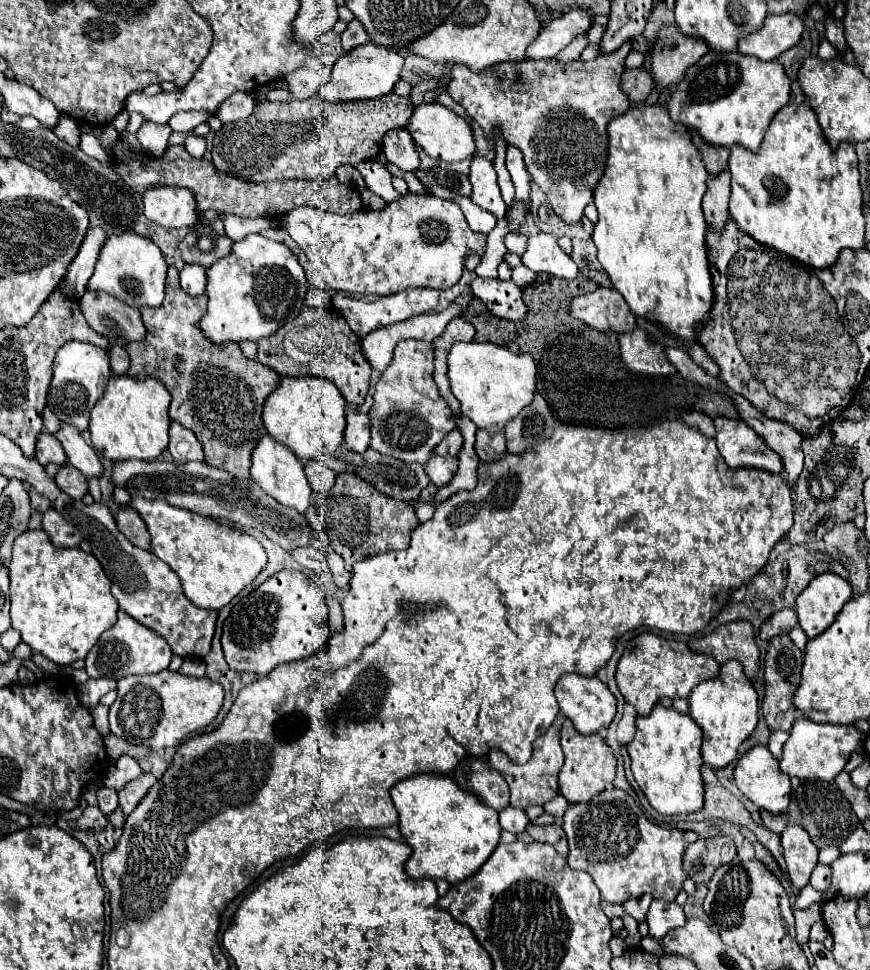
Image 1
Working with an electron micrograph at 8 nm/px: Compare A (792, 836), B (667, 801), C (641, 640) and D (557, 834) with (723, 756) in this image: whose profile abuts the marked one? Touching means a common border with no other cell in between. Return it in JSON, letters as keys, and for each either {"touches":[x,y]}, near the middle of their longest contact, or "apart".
{"A":"apart","B":{"touches":[701,736]},"C":{"touches":[704,681]},"D":"apart"}

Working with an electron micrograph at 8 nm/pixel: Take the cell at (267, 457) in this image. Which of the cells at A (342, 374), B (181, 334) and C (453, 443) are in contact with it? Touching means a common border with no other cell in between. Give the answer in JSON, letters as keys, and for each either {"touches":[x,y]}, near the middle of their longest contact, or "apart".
{"A":"apart","B":{"touches":[252,453]},"C":"apart"}

